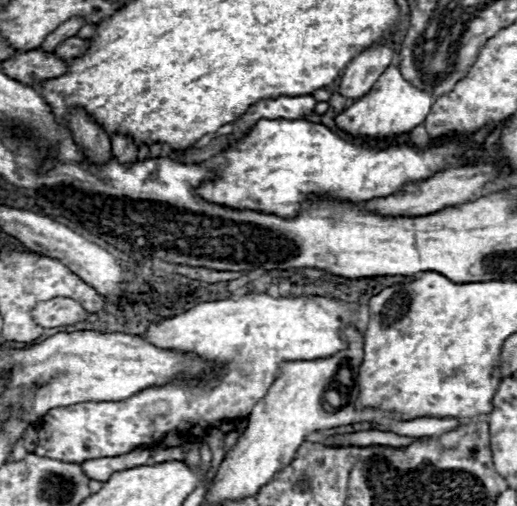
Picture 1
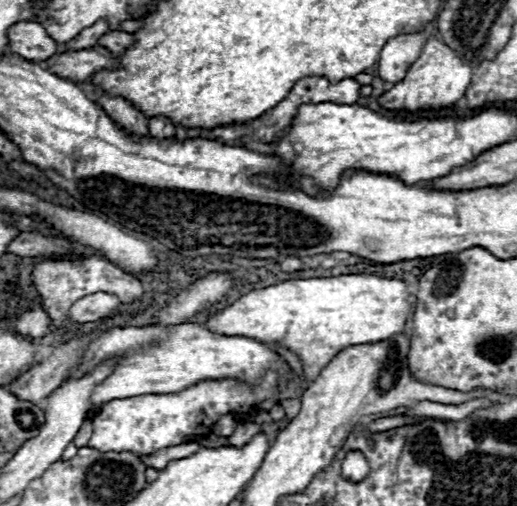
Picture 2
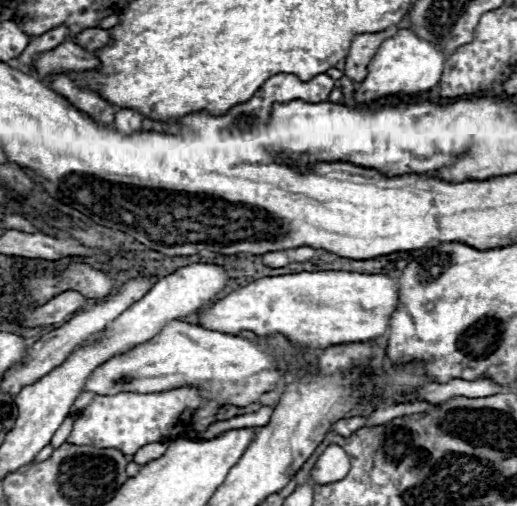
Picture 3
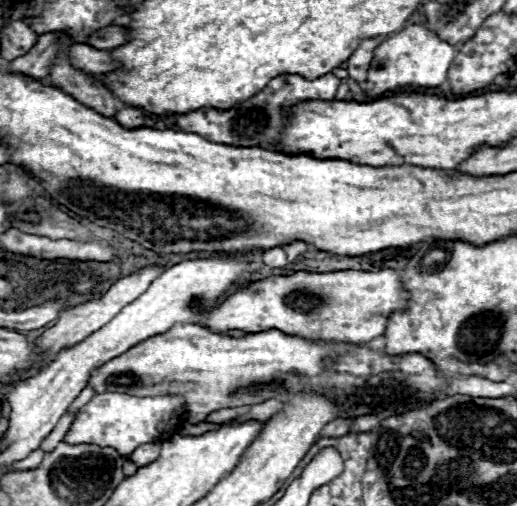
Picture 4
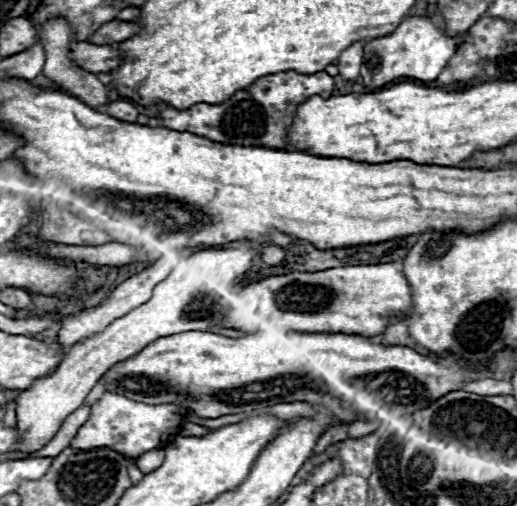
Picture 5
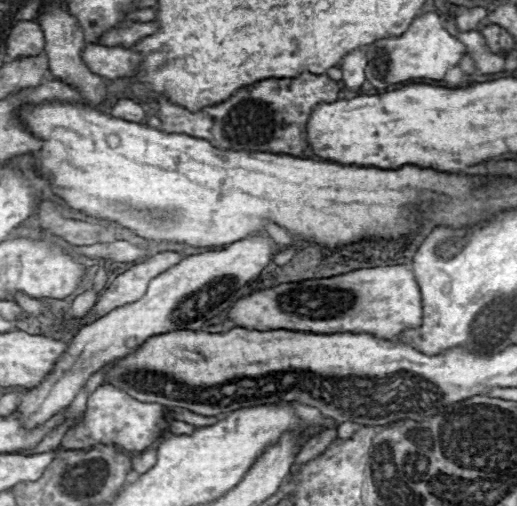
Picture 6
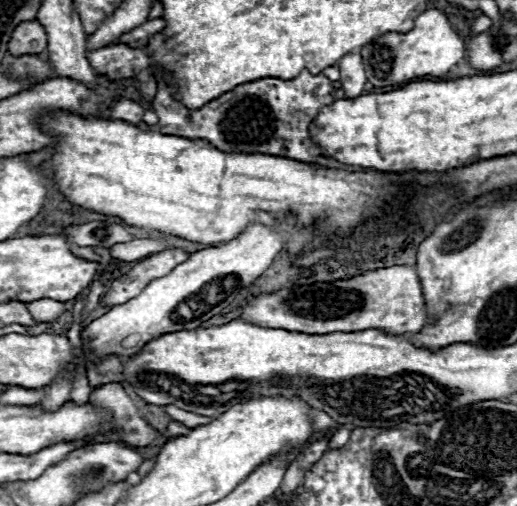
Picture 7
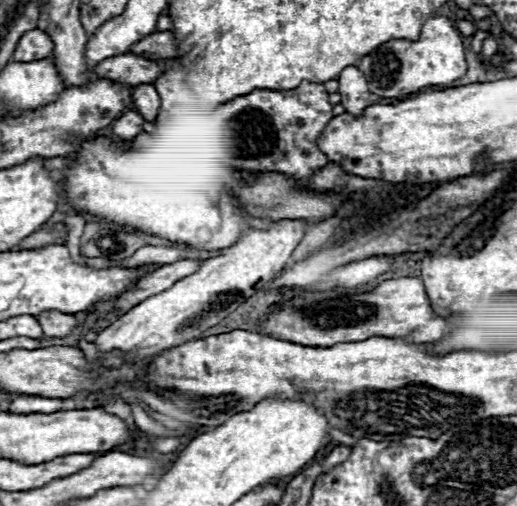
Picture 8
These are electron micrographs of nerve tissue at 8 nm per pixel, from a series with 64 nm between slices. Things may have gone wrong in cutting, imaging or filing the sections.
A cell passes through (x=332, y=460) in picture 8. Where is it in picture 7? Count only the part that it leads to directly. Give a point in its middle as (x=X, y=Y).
(x=343, y=435)

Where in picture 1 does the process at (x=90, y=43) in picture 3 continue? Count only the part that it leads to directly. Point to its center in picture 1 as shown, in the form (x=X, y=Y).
(x=75, y=48)

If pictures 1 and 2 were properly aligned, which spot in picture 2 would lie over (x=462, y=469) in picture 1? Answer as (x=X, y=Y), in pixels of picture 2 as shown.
(x=514, y=447)

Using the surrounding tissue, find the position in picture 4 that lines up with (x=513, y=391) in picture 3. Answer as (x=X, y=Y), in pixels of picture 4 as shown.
(x=508, y=391)

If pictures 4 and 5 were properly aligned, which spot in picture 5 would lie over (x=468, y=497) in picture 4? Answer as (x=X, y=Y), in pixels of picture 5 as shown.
(x=474, y=500)

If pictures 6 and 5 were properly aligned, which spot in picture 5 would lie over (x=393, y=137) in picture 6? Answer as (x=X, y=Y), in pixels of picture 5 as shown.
(x=387, y=134)

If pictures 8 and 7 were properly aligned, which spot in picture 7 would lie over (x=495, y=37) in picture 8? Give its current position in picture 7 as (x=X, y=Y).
(x=493, y=26)

